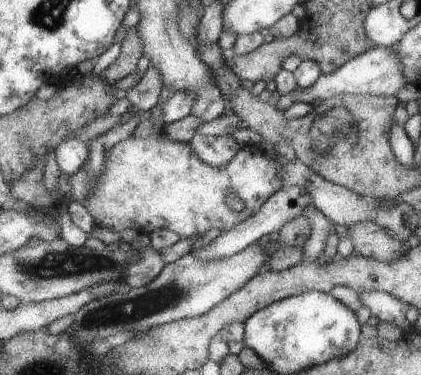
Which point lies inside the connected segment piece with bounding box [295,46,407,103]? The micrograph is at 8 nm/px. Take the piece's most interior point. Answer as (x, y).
(378, 71)

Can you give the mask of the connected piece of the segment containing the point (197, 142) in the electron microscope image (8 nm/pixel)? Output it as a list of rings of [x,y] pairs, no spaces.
[[[196,134],[189,142],[193,152],[213,168],[223,168],[224,164],[231,162],[241,149],[231,134],[219,136]]]

